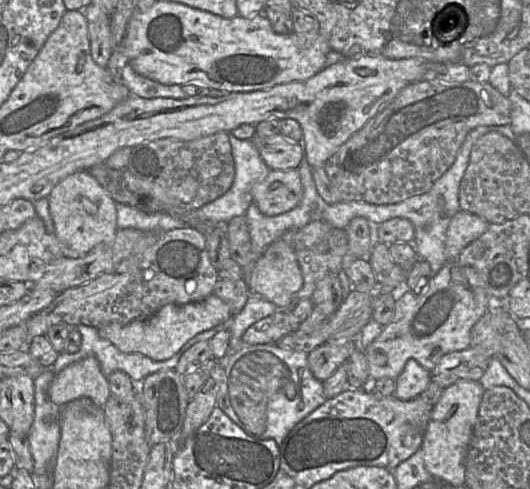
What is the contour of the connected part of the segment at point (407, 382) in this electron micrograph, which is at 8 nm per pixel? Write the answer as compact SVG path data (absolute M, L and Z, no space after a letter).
M411 358L402 373L395 379L394 395L400 400L412 400L419 397L431 381L430 371Z

